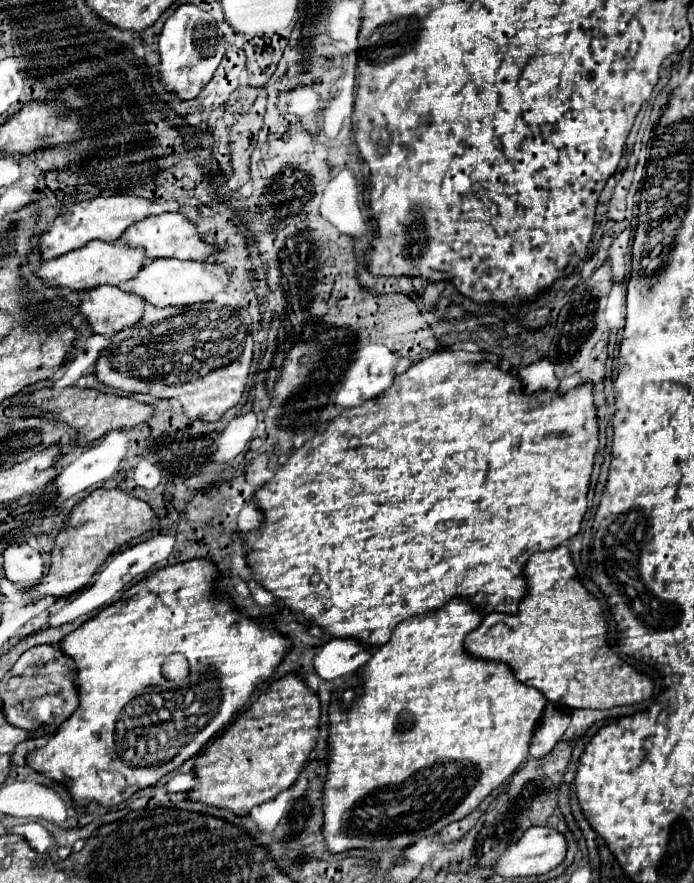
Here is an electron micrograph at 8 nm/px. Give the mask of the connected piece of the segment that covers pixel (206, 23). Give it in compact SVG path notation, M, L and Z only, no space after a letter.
M182 4L164 24L160 42L160 80L166 92L178 94L180 100L192 100L200 94L200 90L212 80L216 68L220 66L226 54L226 40L222 40L222 32L218 30L216 20L200 10L194 4Z

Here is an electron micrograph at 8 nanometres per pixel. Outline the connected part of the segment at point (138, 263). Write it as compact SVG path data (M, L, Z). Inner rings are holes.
M92 240L86 246L72 250L56 260L48 260L40 266L36 276L52 288L68 288L68 290L90 290L102 284L118 286L138 274L144 264L144 250L142 248L126 248L120 244L108 244L100 240Z

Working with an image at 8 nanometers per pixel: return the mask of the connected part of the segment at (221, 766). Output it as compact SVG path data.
M286 674L272 682L268 692L220 732L196 758L192 770L198 782L188 792L188 798L204 802L206 806L230 810L236 816L246 816L254 806L276 798L296 782L316 744L318 720L318 694L310 690L300 676Z

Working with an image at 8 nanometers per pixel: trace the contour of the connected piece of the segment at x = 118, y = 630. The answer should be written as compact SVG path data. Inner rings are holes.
M204 558L156 570L134 584L122 600L104 608L98 616L60 640L58 648L76 664L80 706L44 748L26 754L26 764L52 782L62 784L70 792L76 808L86 808L92 800L100 806L118 806L134 792L154 786L164 774L176 770L188 758L198 756L212 736L228 726L232 714L250 700L254 686L270 678L288 652L288 638L232 608L226 596L214 594L214 578L216 566ZM176 652L184 654L190 662L190 678L196 680L190 688L170 688L170 680L160 672L164 658ZM162 722L172 722L174 730L168 730L166 738L160 738L160 750L148 750L150 726L160 726ZM100 770L112 774L110 784L102 782Z

